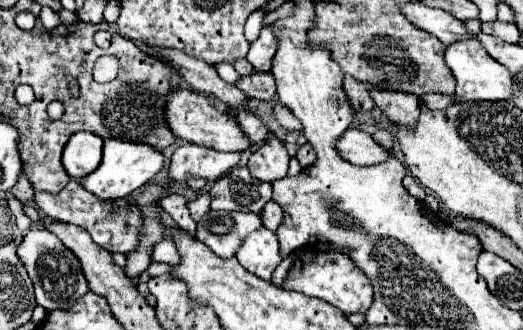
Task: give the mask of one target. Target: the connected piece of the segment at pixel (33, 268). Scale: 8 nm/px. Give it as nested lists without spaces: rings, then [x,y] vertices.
[[[31,228],[17,252],[29,272],[29,278],[35,284],[37,304],[41,304],[45,310],[51,312],[57,308],[69,308],[69,304],[73,304],[75,300],[89,292],[89,284],[83,274],[79,258],[69,248],[65,248],[65,244],[53,232],[45,228]]]

